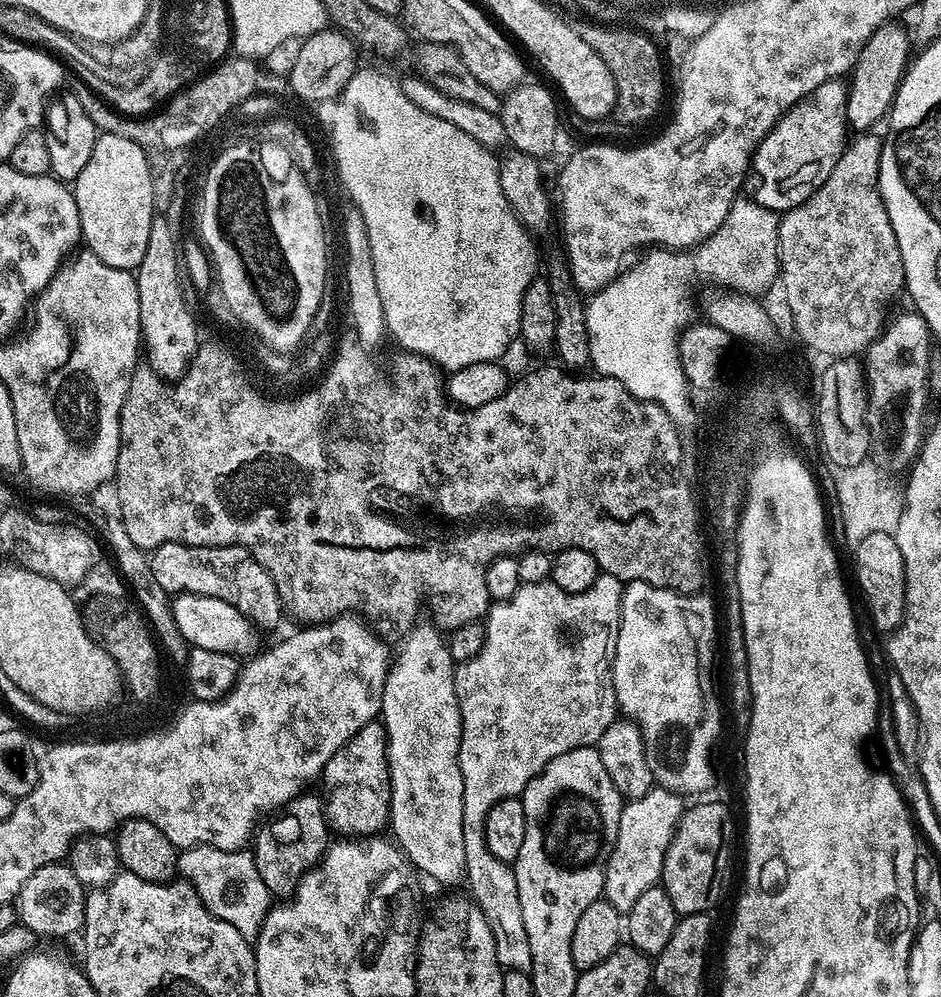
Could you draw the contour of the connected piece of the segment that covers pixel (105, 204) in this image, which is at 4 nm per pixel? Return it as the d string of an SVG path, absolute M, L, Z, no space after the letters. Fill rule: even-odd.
M100 132L90 154L90 162L86 162L82 174L78 174L74 181L74 195L80 219L80 235L87 251L102 258L106 266L114 266L123 272L139 268L146 254L146 242L150 242L150 226L154 215L150 166L142 146L121 135Z

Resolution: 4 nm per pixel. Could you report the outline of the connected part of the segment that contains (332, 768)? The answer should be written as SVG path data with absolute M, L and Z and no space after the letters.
M379 719L371 720L350 742L346 742L326 762L322 773L324 780L324 817L328 820L329 829L333 833L341 832L344 838L372 838L389 827L392 814L392 783L390 782L390 770L388 769L388 731L384 729Z

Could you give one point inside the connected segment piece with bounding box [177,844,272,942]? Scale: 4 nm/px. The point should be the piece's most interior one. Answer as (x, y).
(228, 882)

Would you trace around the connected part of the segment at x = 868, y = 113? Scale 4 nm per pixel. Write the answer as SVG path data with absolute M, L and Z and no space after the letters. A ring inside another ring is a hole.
M888 22L877 27L875 31L864 40L859 48L851 69L852 85L848 88L848 105L843 105L842 112L856 130L868 130L871 124L889 115L894 101L898 96L901 79L909 63L908 40L905 29L899 23Z

